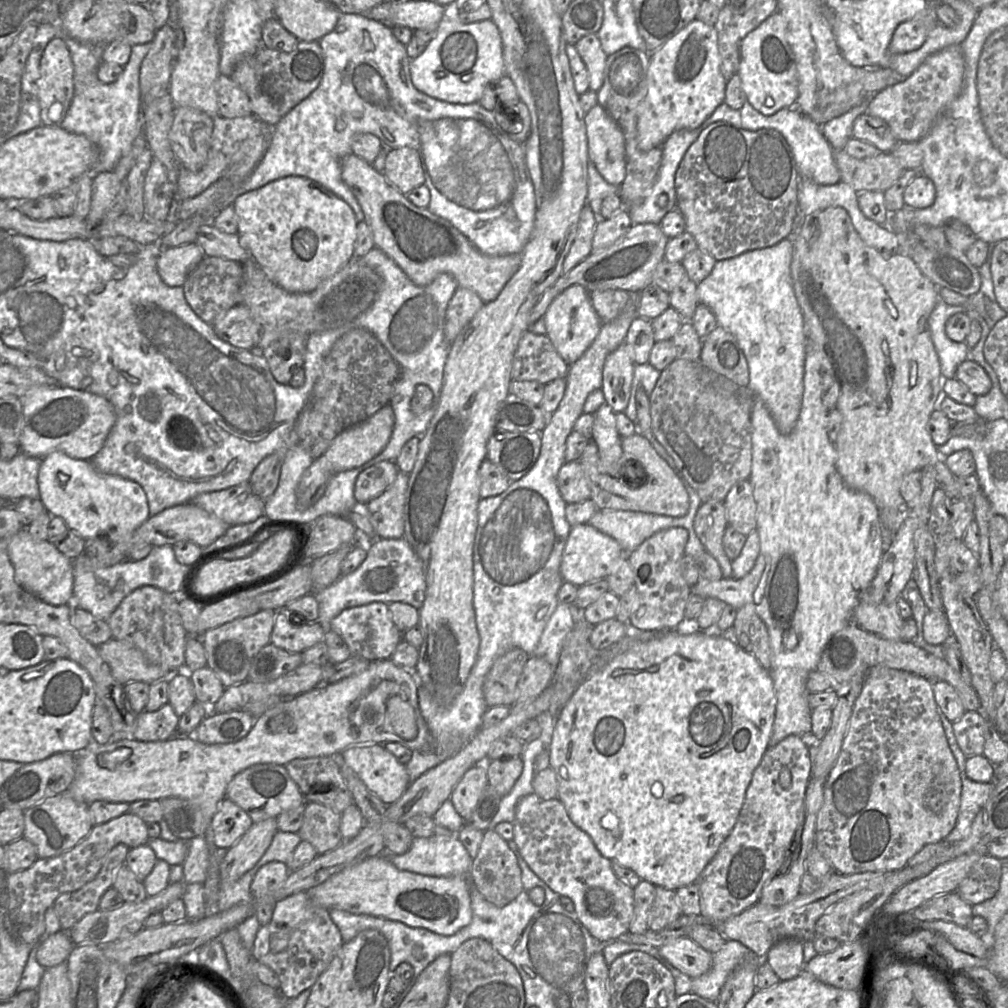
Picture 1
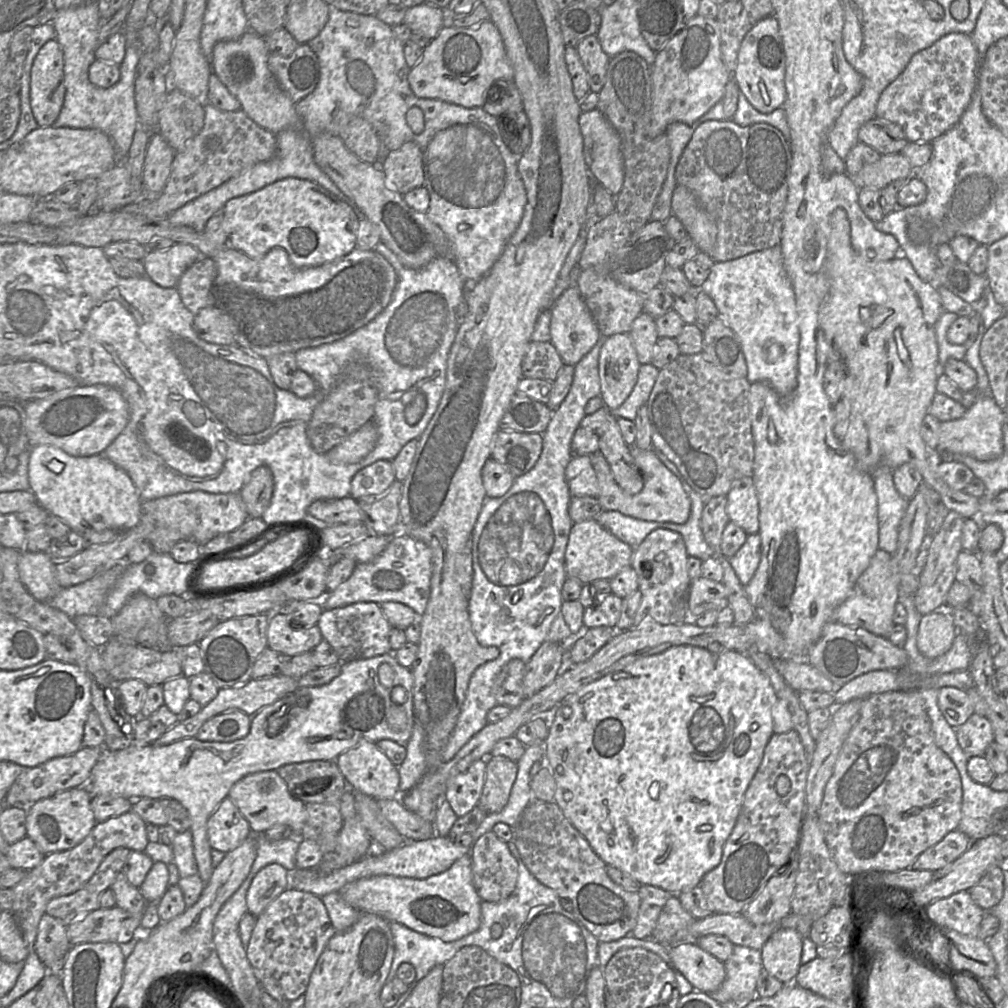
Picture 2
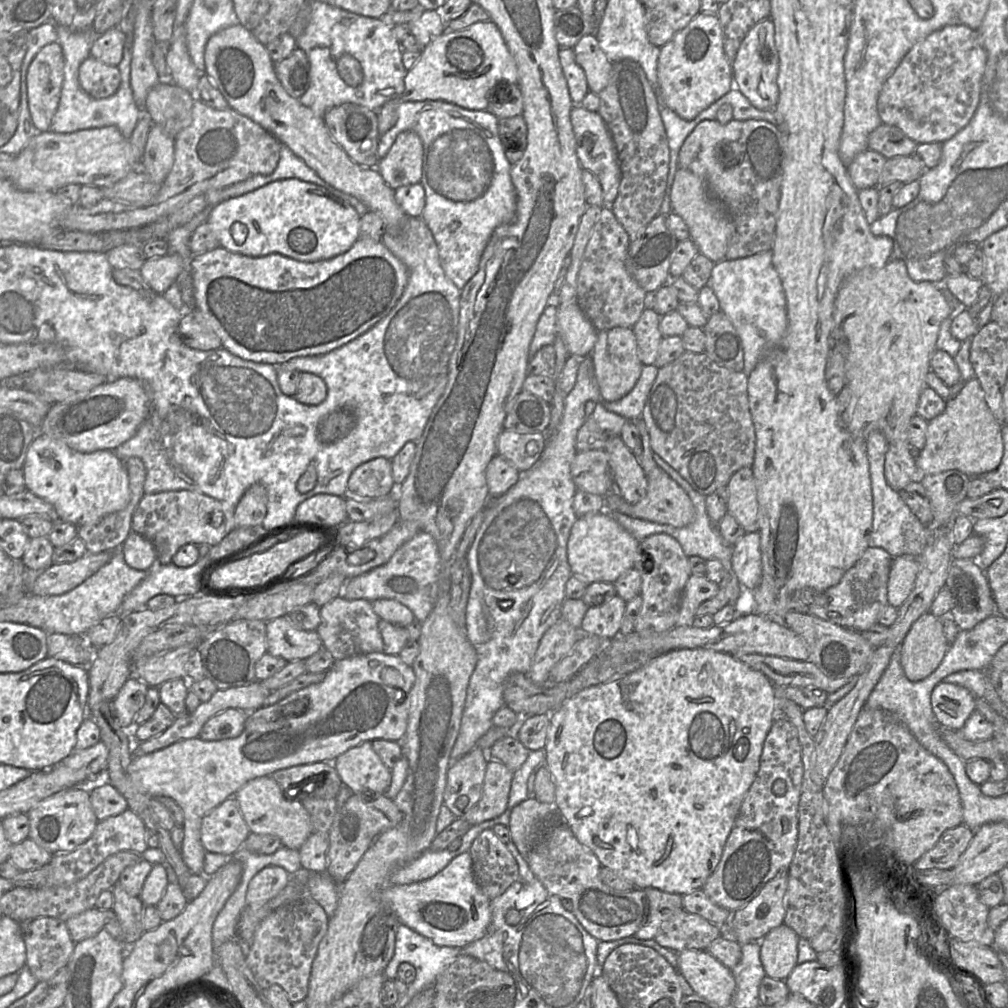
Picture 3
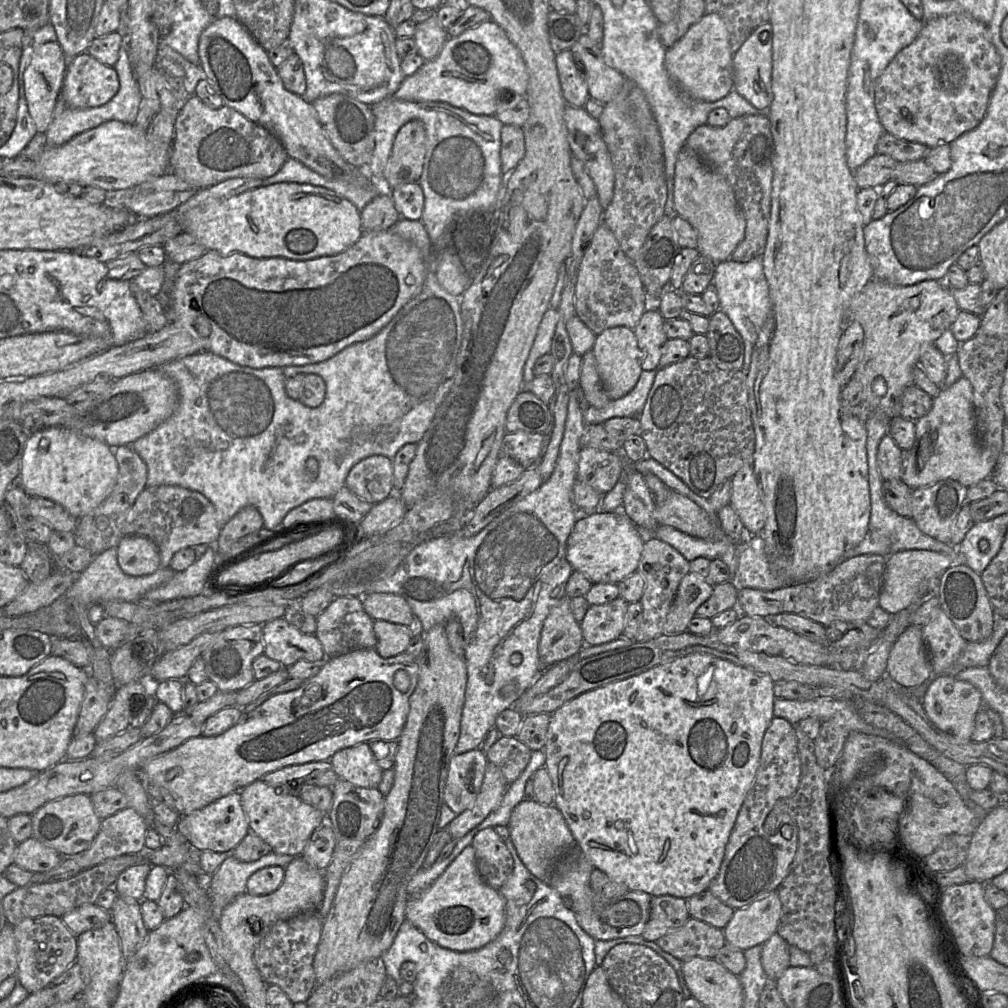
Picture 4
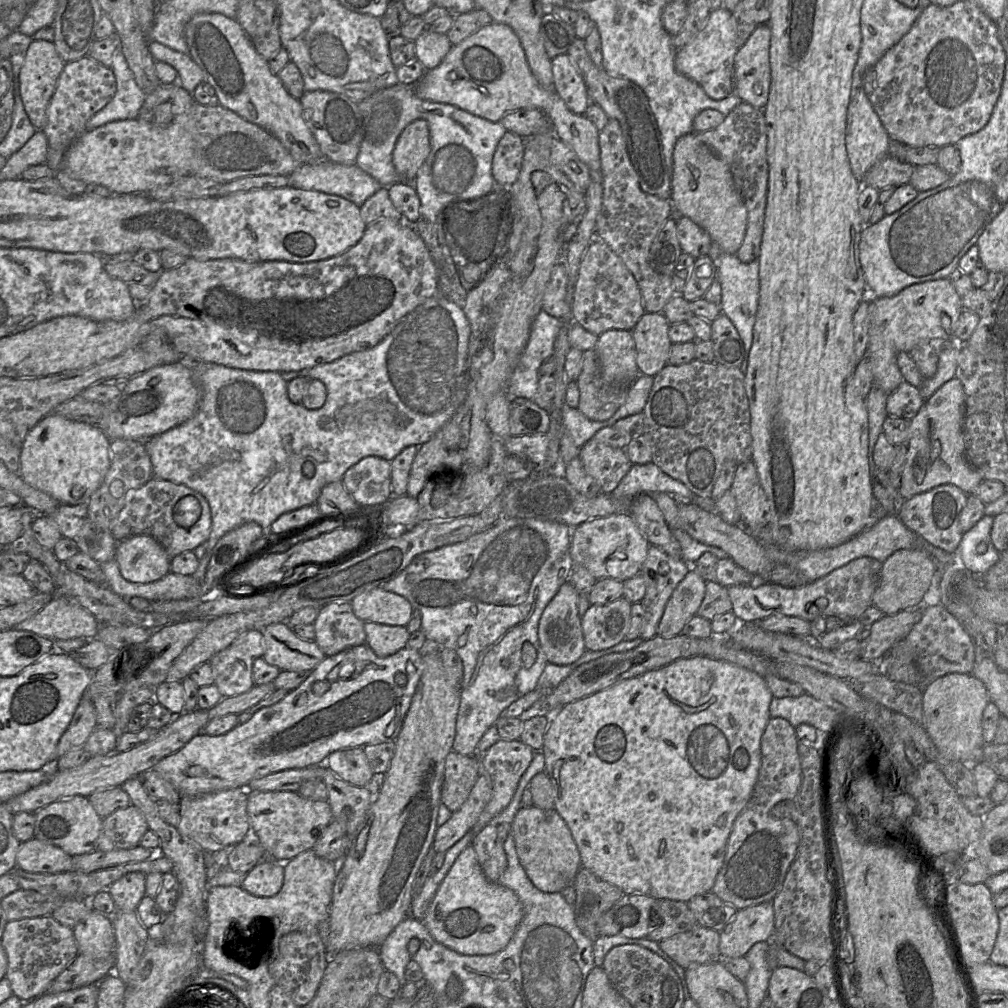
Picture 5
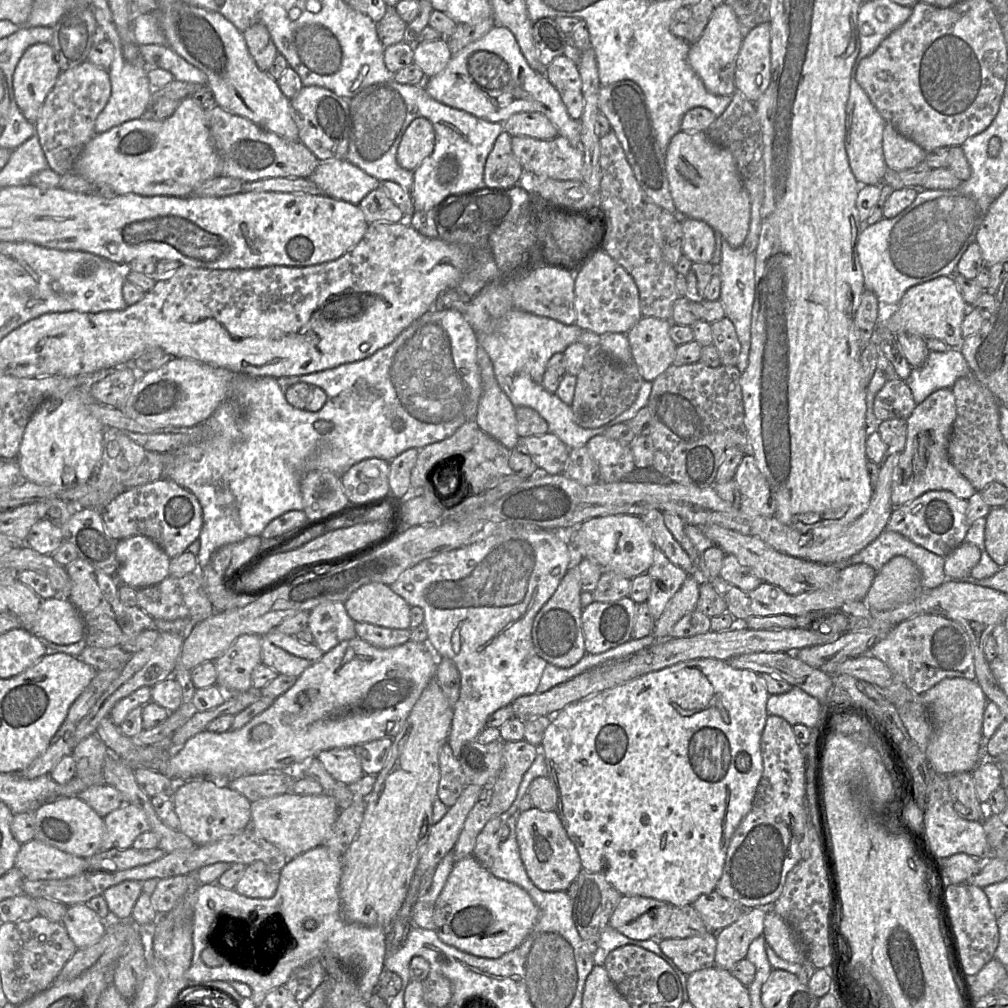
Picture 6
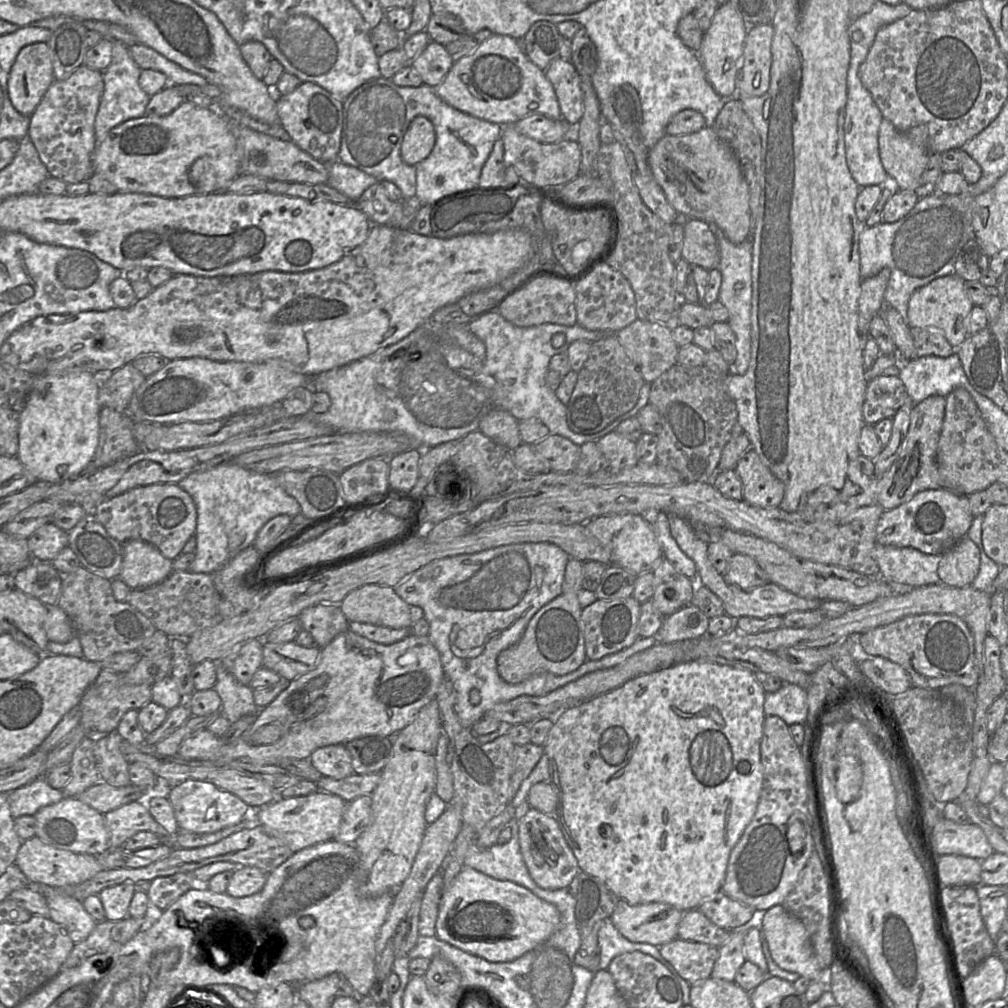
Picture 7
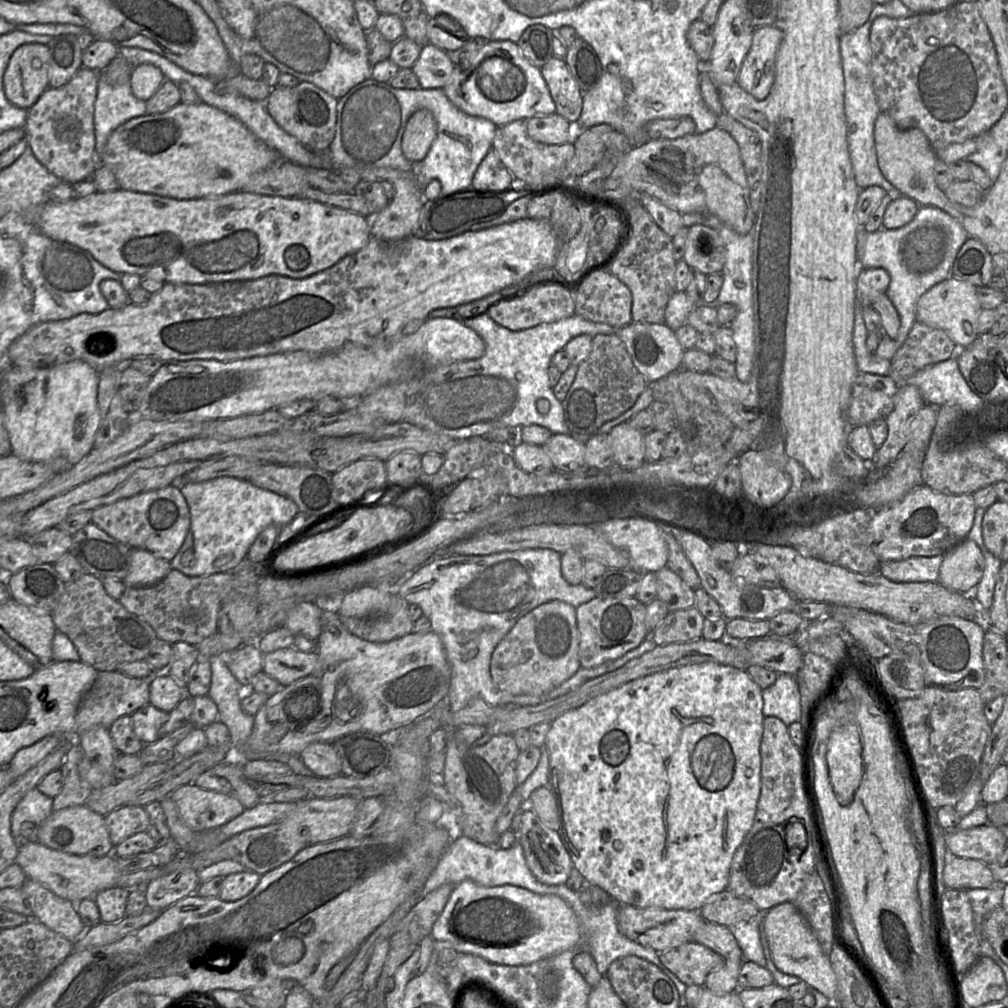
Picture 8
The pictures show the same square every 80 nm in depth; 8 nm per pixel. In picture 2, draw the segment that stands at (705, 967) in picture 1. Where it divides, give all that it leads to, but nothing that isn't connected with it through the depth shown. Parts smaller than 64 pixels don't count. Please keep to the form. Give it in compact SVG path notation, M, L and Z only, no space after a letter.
M681 943L669 948L669 955L675 967L696 991L713 993L725 980L724 962L704 951L696 943Z

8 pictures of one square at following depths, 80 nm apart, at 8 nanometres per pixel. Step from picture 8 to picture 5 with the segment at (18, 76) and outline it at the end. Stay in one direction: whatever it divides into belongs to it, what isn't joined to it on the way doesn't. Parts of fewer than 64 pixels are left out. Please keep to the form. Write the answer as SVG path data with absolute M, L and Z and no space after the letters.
M38 40L29 45L19 73L19 88L25 112L37 131L42 131L46 124L47 108L64 65L53 42Z

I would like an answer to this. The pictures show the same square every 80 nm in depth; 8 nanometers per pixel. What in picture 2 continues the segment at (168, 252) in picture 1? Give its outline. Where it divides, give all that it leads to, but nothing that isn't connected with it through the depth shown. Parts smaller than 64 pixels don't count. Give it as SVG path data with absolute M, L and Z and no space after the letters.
M175 244L166 251L149 252L142 261L150 280L162 288L174 288L183 273L201 257L192 245Z

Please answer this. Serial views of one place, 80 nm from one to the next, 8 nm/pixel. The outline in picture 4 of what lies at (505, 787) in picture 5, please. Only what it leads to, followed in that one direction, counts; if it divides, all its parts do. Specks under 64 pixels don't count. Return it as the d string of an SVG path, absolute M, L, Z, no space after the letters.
M500 736L485 755L489 763L500 768L509 786L528 765L531 753L517 737Z

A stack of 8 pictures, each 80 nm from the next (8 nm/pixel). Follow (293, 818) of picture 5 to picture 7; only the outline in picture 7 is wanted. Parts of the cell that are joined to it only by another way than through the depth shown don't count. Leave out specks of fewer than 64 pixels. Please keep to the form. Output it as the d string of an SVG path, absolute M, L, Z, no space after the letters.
M318 791L306 796L282 798L256 809L256 819L271 836L281 840L294 854L306 847L334 839L340 828L347 802L341 797Z

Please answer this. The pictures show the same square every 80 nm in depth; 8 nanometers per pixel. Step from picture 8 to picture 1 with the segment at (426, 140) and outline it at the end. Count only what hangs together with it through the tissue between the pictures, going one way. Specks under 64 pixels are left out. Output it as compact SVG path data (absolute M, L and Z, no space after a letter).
M411 147L390 149L383 173L389 183L405 195L425 183L420 155Z

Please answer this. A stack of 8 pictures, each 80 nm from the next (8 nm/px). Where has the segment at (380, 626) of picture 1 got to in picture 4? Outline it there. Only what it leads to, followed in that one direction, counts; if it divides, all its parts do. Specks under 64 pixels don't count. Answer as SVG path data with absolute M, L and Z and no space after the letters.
M336 597L317 616L316 637L321 643L326 658L333 658L357 649L374 649L377 638L373 629L374 620L365 612L362 597Z

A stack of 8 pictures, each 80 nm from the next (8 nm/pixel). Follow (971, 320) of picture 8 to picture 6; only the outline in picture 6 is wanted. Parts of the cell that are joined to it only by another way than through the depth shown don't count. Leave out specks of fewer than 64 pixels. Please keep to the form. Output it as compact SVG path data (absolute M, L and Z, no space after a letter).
M940 276L909 288L895 307L884 312L880 323L894 334L908 332L925 339L937 338L950 347L961 347L962 322L969 309L954 277Z

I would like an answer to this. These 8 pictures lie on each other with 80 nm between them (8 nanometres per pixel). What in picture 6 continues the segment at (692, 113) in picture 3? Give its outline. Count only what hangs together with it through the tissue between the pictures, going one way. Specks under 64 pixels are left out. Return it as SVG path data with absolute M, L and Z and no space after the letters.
M726 3L715 7L703 33L690 45L688 52L689 65L710 93L723 96L736 92L735 64L742 40L738 17L733 9Z

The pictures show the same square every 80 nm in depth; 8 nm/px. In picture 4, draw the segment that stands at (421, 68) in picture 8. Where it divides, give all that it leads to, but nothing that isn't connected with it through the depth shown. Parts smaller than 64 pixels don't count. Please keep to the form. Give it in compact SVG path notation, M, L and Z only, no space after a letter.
M435 15L424 22L417 23L413 37L418 48L417 53L429 61L439 55L449 35Z

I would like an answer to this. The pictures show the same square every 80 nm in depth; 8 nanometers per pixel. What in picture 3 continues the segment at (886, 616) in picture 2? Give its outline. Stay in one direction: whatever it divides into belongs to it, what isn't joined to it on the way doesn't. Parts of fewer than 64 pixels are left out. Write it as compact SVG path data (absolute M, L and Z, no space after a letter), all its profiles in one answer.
M869 546L838 584L822 592L798 589L788 600L788 608L851 630L859 632L869 630L878 624L882 610L888 605L887 585L893 558L884 549Z

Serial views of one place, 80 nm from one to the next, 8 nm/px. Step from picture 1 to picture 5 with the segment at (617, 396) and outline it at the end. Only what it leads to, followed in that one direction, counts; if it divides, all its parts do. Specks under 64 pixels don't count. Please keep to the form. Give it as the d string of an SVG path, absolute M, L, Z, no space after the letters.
M608 330L598 337L595 351L603 378L617 385L631 385L640 375L636 349L629 330Z

